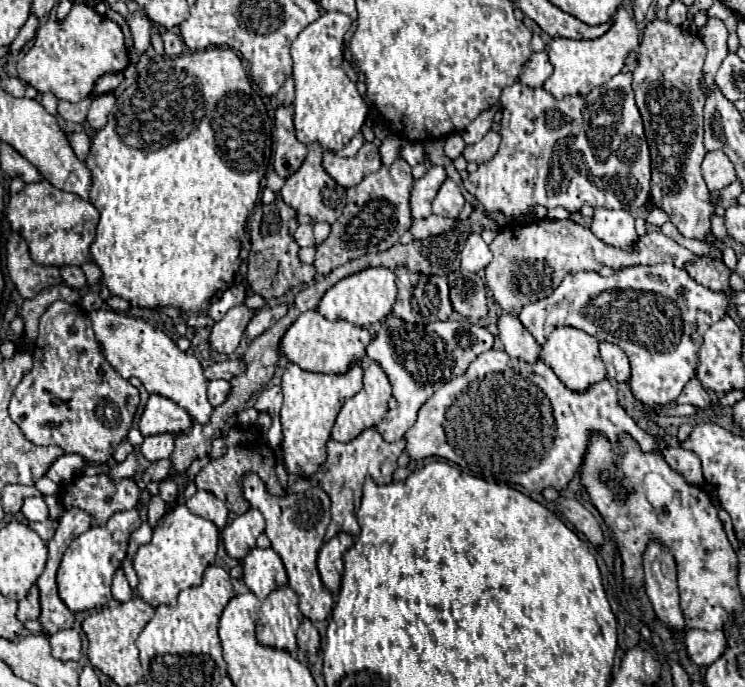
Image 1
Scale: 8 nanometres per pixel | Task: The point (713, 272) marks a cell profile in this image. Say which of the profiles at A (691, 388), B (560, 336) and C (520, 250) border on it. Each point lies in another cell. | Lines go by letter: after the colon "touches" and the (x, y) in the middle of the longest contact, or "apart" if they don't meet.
A: apart
B: apart
C: touches (692, 262)

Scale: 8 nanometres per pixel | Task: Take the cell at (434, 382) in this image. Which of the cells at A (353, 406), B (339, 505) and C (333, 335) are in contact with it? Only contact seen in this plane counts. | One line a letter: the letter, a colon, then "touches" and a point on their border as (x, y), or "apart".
A: touches (385, 373)
B: touches (386, 440)
C: touches (368, 346)

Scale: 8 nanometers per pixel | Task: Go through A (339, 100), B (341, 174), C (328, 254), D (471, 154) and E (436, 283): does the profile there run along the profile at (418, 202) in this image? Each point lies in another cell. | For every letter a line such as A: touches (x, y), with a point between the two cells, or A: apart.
A: apart
B: apart
C: touches (409, 200)
D: apart
E: apart

